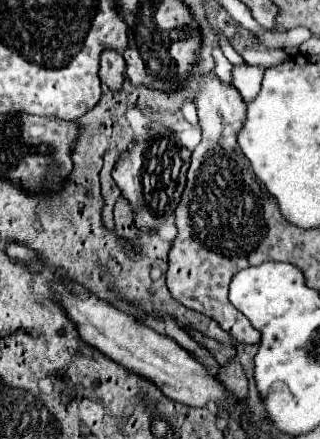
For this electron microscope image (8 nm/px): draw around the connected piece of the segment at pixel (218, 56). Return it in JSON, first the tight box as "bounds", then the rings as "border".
{"bounds":[213,49,233,87],"border":[[[213,49],[213,57],[215,57],[215,75],[219,77],[221,83],[233,87],[233,77],[231,77],[231,63],[225,59],[225,55],[221,53],[221,49]]]}

